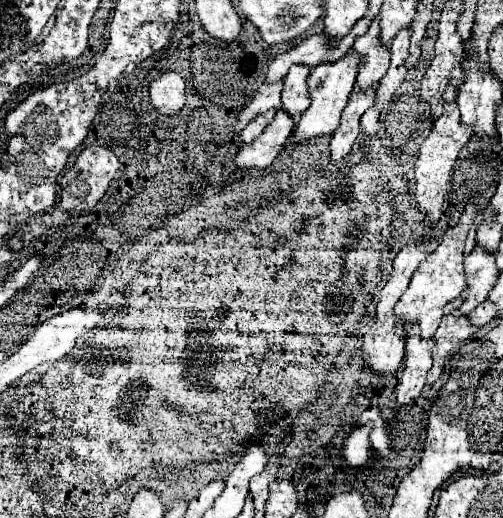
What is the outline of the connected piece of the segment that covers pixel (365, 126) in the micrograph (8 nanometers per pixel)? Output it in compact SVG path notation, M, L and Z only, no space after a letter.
M374 107L368 109L360 121L362 121L362 133L366 137L374 137L380 131L380 113L376 113Z

